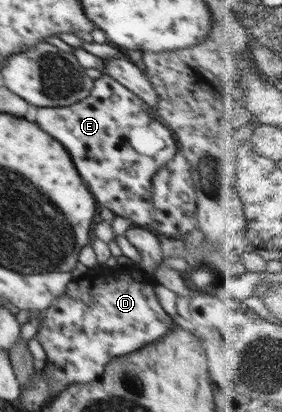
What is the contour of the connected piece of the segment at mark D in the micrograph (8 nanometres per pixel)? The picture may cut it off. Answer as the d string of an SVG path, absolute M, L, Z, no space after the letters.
M135 263L118 266L115 269L88 271L85 276L68 283L65 293L61 293L44 310L45 320L40 323L37 338L46 353L43 373L53 380L54 393L65 392L67 386L87 383L103 375L105 364L115 356L129 355L167 334L175 321L160 305L157 299L158 281L149 273L143 273Z

